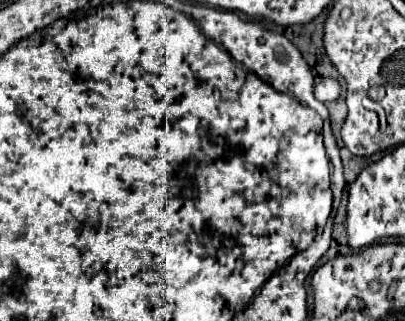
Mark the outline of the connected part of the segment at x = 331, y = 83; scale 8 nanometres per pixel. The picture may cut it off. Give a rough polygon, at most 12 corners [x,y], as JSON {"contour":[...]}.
{"contour":[[332,77],[316,85],[318,101],[334,101],[340,95],[340,83]]}

